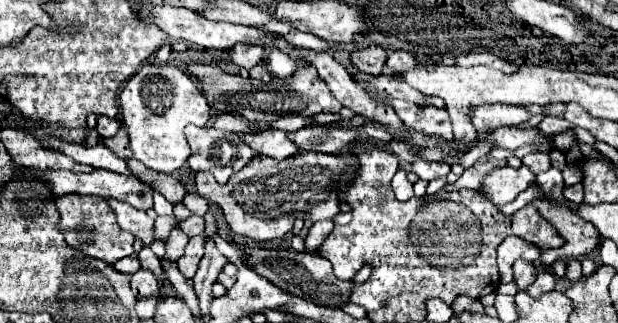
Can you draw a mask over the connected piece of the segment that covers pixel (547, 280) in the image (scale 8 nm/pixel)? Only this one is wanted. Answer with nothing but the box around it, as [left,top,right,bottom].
[527,269,557,299]

